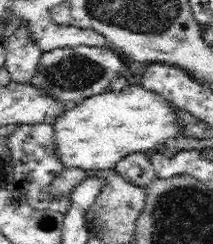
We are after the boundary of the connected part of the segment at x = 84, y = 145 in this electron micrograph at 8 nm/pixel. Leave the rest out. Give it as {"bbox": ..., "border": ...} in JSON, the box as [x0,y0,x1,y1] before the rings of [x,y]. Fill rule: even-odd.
{"bbox":[53,86,183,170],"border":[[[129,86],[121,92],[105,92],[91,96],[80,106],[65,110],[53,122],[53,135],[57,143],[57,155],[61,157],[66,168],[77,167],[83,170],[113,169],[115,164],[133,152],[144,152],[161,149],[169,138],[177,138],[183,134],[177,121],[177,107],[165,102],[159,94],[148,92],[143,86]]]}

